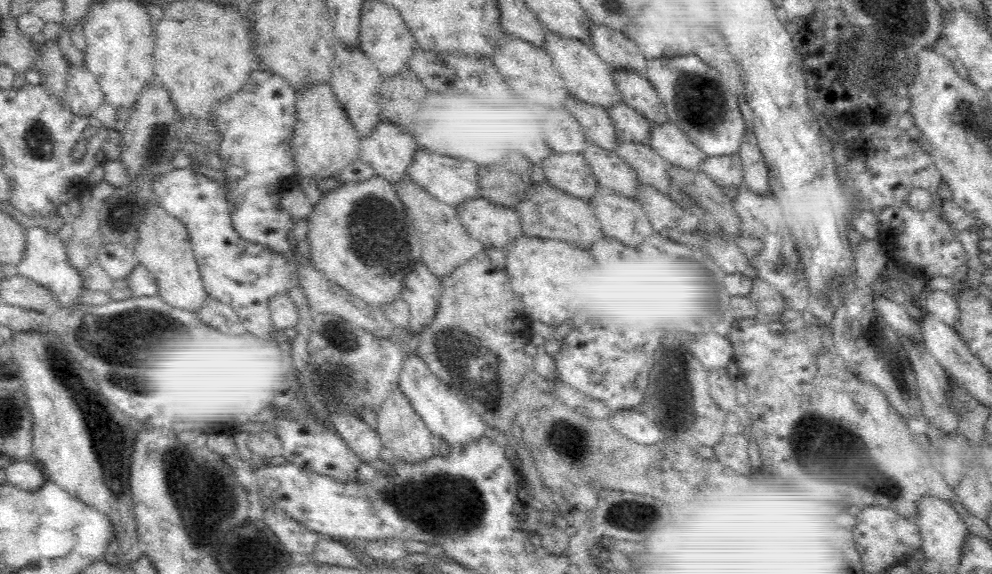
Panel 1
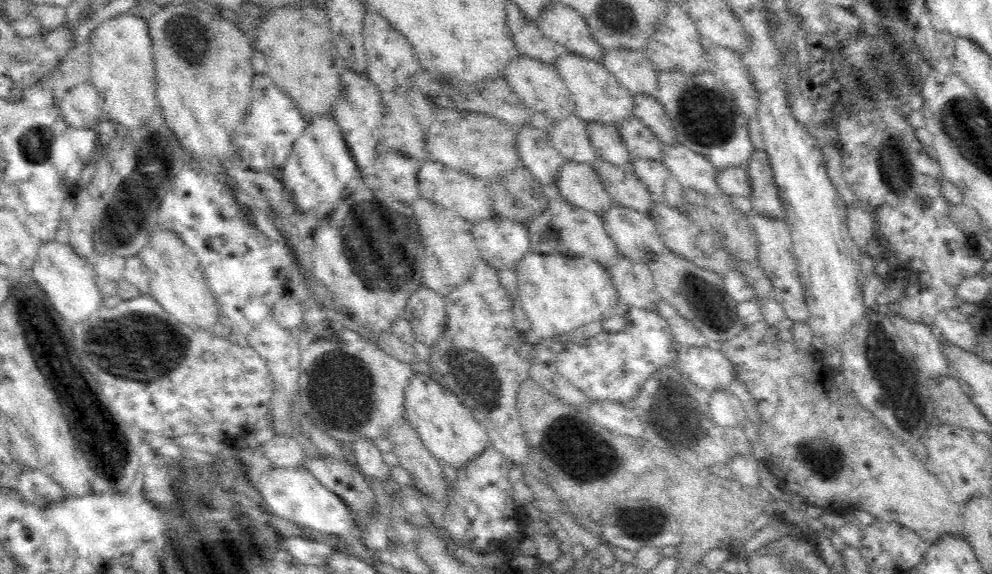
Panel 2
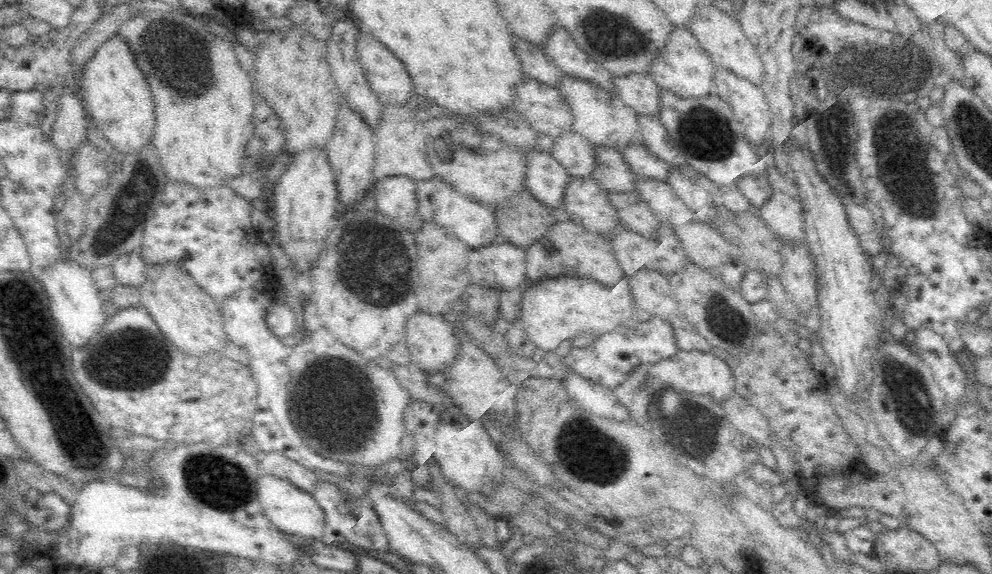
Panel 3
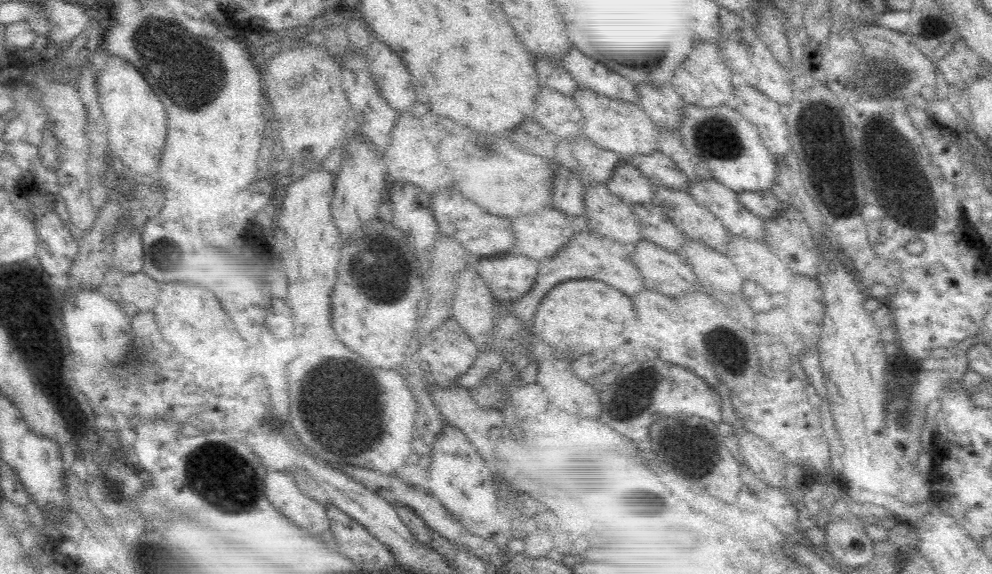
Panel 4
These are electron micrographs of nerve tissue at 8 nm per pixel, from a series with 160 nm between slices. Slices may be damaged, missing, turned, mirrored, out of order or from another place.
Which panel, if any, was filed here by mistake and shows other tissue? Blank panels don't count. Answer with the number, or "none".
none

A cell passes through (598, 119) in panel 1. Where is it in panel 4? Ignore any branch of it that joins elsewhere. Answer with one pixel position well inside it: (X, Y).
(627, 183)

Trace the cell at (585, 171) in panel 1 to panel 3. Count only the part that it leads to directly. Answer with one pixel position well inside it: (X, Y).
(589, 207)

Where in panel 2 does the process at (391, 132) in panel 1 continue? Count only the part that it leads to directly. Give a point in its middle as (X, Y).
(398, 174)

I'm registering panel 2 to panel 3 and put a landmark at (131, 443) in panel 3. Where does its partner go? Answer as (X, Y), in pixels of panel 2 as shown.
(138, 437)

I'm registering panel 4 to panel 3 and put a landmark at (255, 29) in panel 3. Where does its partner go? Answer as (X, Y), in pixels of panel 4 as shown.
(262, 23)

